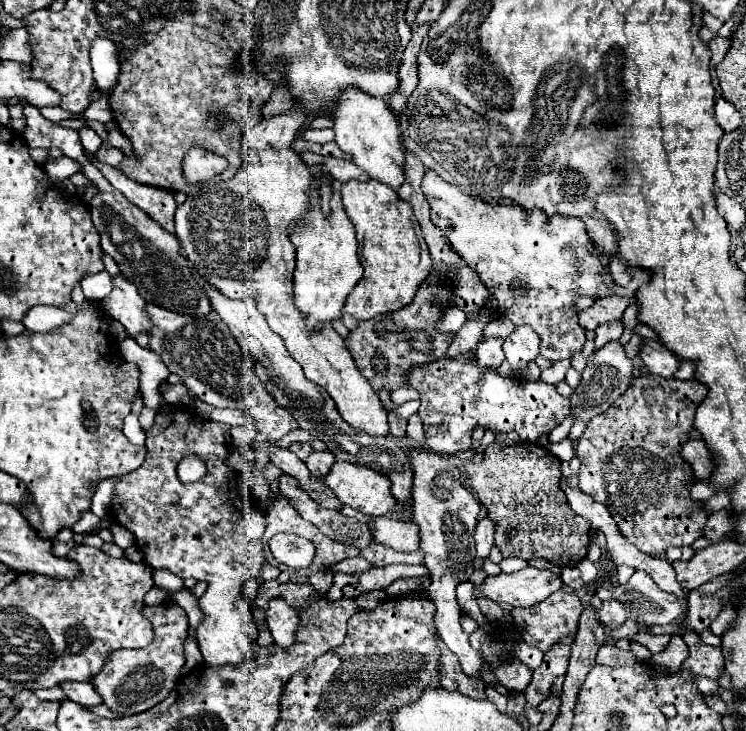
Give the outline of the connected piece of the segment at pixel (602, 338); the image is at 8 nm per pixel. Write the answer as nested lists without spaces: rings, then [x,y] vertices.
[[[613,320],[613,322],[607,322],[607,324],[601,324],[597,330],[595,330],[595,346],[603,346],[611,340],[619,340],[621,334],[623,334],[623,322],[621,320]]]

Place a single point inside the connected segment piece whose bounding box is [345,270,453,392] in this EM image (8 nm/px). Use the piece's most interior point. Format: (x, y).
(385, 349)

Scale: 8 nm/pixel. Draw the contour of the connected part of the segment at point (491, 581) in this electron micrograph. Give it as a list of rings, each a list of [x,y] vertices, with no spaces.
[[[523,568],[515,574],[499,574],[487,576],[481,586],[473,588],[473,596],[485,596],[495,602],[507,602],[515,608],[529,608],[549,598],[557,590],[563,588],[563,580],[559,574],[551,570]]]

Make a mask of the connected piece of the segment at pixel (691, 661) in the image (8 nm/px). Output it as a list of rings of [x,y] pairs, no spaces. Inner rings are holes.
[[[683,632],[683,640],[689,646],[689,658],[683,662],[683,668],[693,670],[697,676],[705,676],[711,680],[719,680],[725,672],[723,650],[715,646],[707,646],[699,640],[697,632]]]

